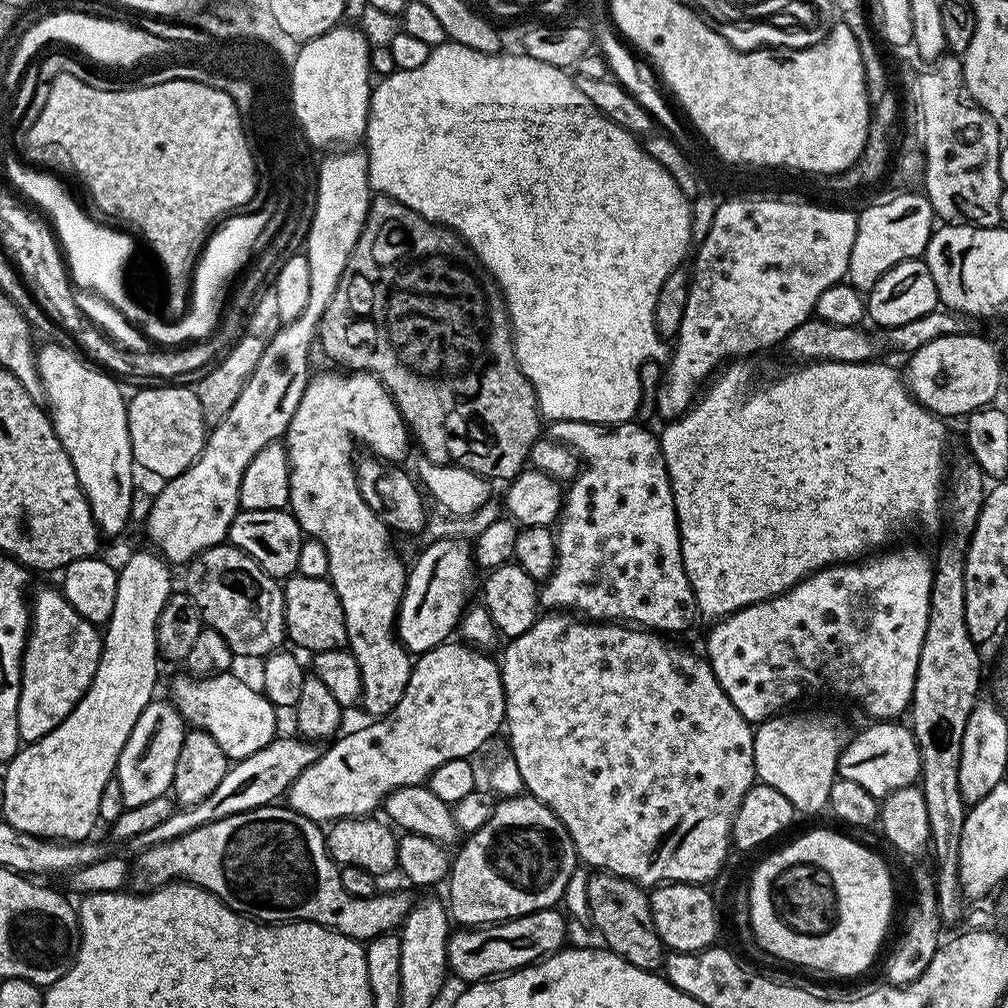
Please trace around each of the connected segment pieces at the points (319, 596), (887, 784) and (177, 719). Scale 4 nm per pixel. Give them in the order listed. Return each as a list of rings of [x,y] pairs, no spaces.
[[[293,574],[283,581],[284,590],[284,631],[289,641],[293,640],[308,654],[322,650],[348,648],[348,631],[342,602],[327,578],[306,578]]]
[[[872,722],[869,728],[864,728],[856,737],[845,743],[840,751],[840,761],[836,767],[839,778],[850,778],[850,782],[858,782],[865,790],[870,790],[877,798],[890,795],[900,787],[915,785],[920,779],[920,751],[912,736],[911,727],[900,725],[900,722]]]
[[[153,698],[146,710],[138,714],[138,722],[134,722],[134,730],[130,730],[130,738],[126,738],[126,746],[122,746],[122,754],[116,763],[115,780],[120,783],[125,809],[137,808],[146,802],[154,802],[154,798],[165,795],[174,782],[174,766],[177,765],[178,754],[181,753],[186,725],[180,711],[167,699]]]

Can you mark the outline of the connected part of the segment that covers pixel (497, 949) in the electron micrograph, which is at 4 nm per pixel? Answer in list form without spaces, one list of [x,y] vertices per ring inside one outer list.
[[[547,908],[519,916],[517,920],[506,920],[502,924],[456,931],[448,937],[448,966],[451,975],[461,976],[464,982],[475,982],[495,978],[505,972],[515,972],[553,952],[559,952],[567,941],[564,939],[568,936],[568,924],[560,910]]]

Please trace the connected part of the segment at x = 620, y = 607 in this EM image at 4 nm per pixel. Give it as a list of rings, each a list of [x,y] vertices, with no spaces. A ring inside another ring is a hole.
[[[557,420],[551,425],[553,441],[571,446],[582,461],[576,479],[567,485],[564,492],[564,507],[560,509],[560,519],[554,528],[556,538],[556,565],[552,567],[546,583],[540,588],[540,603],[548,610],[575,610],[581,617],[593,622],[627,622],[661,634],[684,632],[698,620],[696,599],[684,569],[684,559],[680,549],[680,526],[676,523],[676,503],[672,497],[672,483],[668,477],[668,464],[664,460],[665,445],[643,423],[591,424],[581,420]]]

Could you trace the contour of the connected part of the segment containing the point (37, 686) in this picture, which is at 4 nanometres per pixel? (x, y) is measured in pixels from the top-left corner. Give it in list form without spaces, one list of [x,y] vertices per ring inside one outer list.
[[[40,588],[30,600],[28,643],[24,645],[24,665],[20,668],[18,734],[24,744],[50,734],[78,706],[98,670],[102,632],[91,624],[56,588]]]

